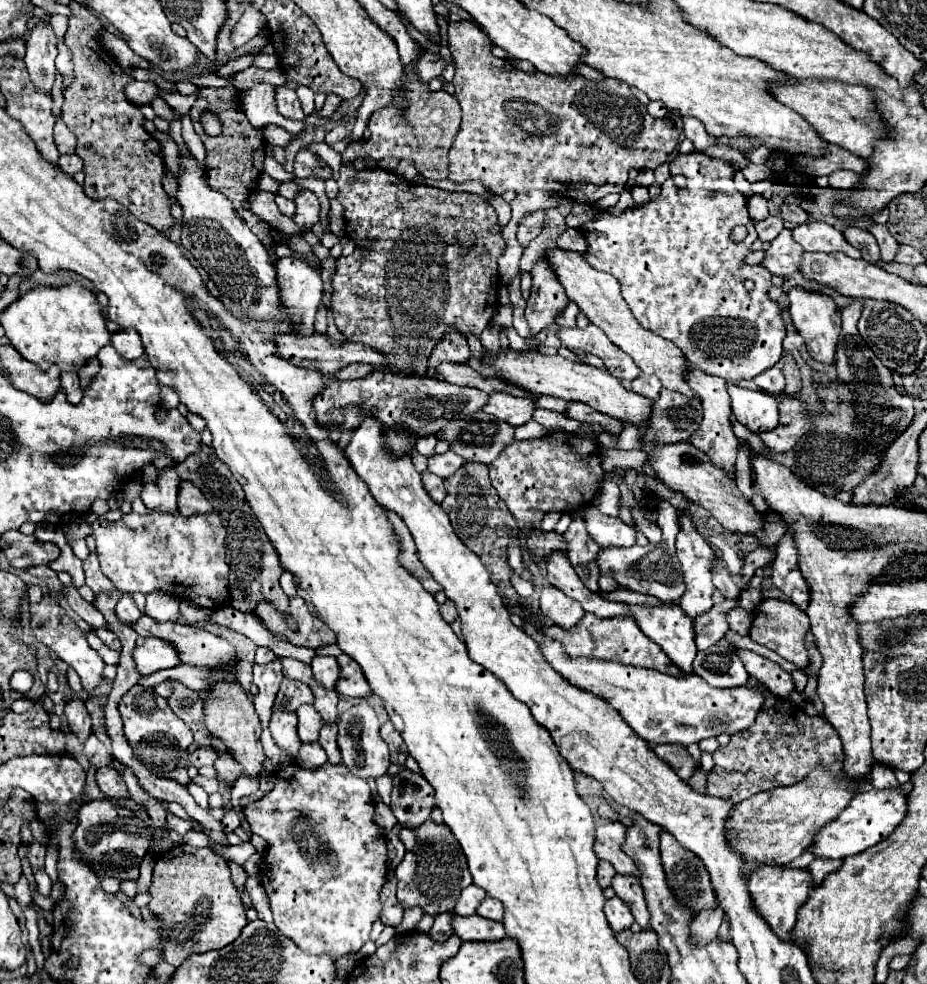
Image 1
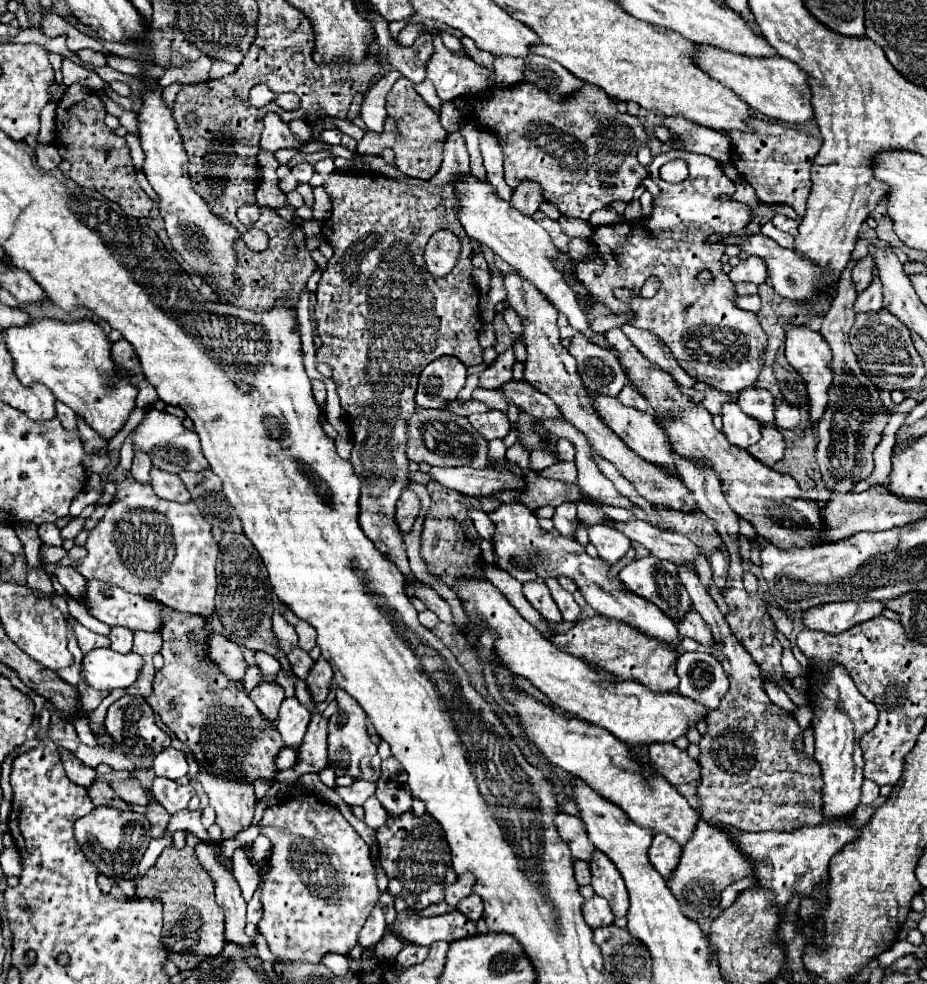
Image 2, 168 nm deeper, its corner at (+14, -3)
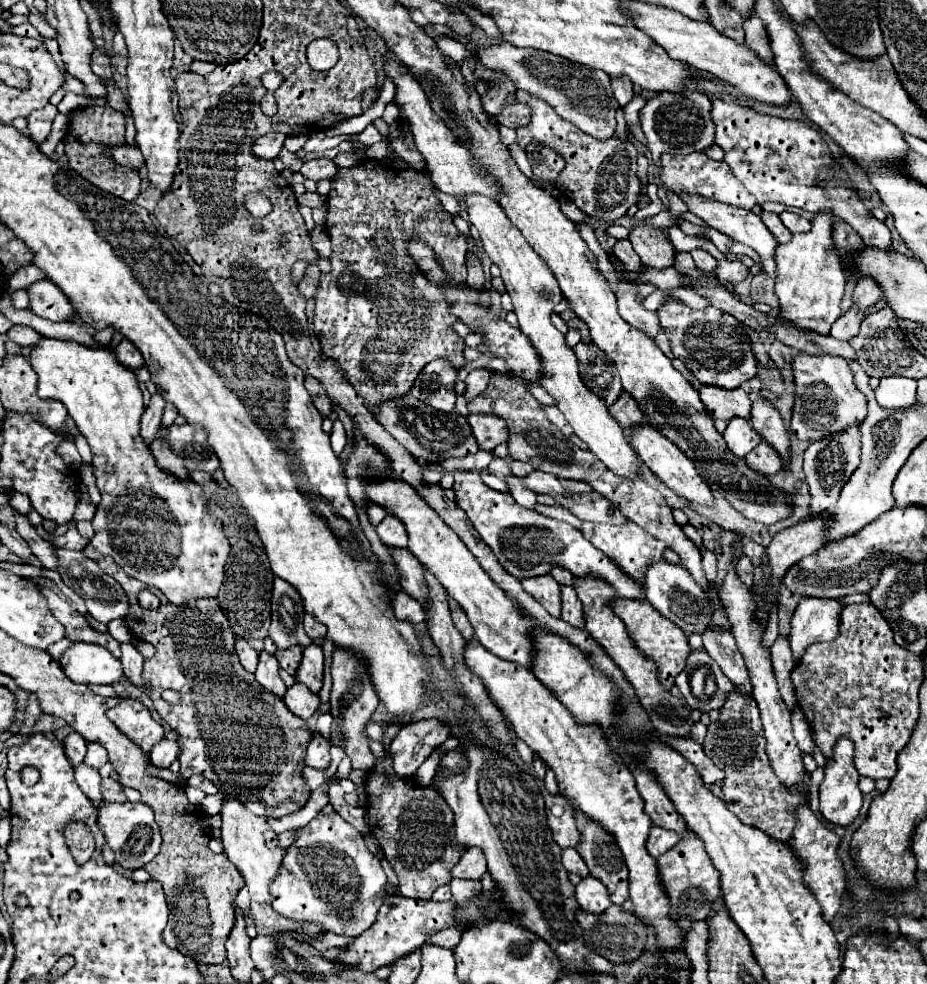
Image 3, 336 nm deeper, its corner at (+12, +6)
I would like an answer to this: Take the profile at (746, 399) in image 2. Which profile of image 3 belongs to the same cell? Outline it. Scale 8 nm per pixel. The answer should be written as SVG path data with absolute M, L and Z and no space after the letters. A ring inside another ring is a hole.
M759 398L753 402L751 426L763 436L763 440L767 440L779 452L779 456L789 454L789 436L783 426L783 420L771 400Z

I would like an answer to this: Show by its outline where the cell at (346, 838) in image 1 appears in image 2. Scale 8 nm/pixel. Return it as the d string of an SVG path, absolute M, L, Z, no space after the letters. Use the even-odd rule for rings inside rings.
M303 793L297 799L267 809L258 827L260 834L269 837L273 843L269 873L261 891L263 917L259 921L259 929L265 935L271 953L277 959L313 963L319 963L327 953L347 955L357 945L357 935L381 895L369 845L357 835L339 809L317 801L317 795L313 793Z

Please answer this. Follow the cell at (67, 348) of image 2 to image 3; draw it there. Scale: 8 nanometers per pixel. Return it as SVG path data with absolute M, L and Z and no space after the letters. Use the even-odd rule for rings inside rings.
M43 336L39 338L39 344L31 346L29 362L31 362L31 366L35 368L35 372L37 372L37 376L39 376L37 394L39 394L41 398L53 398L53 400L59 400L59 402L65 404L67 412L73 416L73 420L75 420L79 432L87 438L87 442L89 442L89 446L91 446L91 452L93 452L93 466L95 466L97 488L99 488L99 492L101 492L101 502L99 502L97 512L95 512L95 518L93 518L95 536L93 536L93 540L87 544L87 548L81 550L83 556L87 556L89 560L95 560L95 562L101 560L103 556L111 556L129 576L133 576L133 578L137 578L137 580L141 580L141 582L145 582L145 584L151 584L151 586L155 586L155 588L159 588L159 590L167 596L167 600L169 600L171 604L183 604L183 602L187 602L187 600L197 600L197 598L215 598L217 592L219 592L219 588L221 588L221 584L223 584L223 568L225 568L225 562L227 562L227 558L229 558L229 548L231 548L231 544L229 544L229 540L227 540L225 534L223 534L221 522L219 522L213 514L209 514L207 498L205 498L205 494L201 492L201 488L199 488L193 480L177 480L175 476L163 472L163 470L155 464L155 458L153 458L153 454L149 452L149 448L143 444L143 438L139 436L139 420L141 420L141 414L143 414L145 406L143 406L143 398L141 398L141 390L139 390L139 382L137 382L135 372L133 372L131 368L119 364L119 360L117 360L113 348L109 348L109 346L95 346L95 348L91 348L91 346L83 346L83 344L79 344L79 342L63 342L63 340L57 340L57 338L43 338Z

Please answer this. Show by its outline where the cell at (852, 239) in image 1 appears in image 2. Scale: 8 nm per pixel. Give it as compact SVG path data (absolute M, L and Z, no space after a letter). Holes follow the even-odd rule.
M859 259L855 269L853 269L853 283L855 291L861 293L865 291L873 281L873 261L871 259Z

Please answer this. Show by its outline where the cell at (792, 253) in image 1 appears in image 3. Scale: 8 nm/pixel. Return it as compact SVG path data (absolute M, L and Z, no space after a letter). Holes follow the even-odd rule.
M721 260L715 274L721 284L739 284L749 276L749 268L739 260Z

